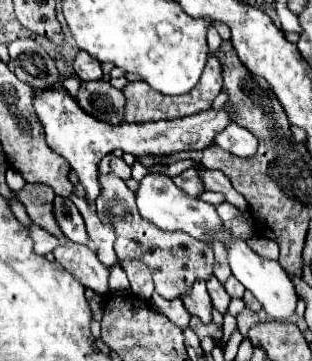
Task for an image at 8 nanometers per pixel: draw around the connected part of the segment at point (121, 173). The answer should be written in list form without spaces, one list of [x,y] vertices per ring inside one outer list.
[[[112,157],[110,167],[112,167],[112,173],[118,175],[120,179],[128,179],[128,177],[130,177],[130,167],[124,163],[124,159],[120,159],[120,157]]]

